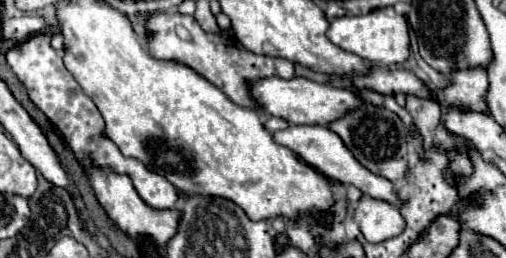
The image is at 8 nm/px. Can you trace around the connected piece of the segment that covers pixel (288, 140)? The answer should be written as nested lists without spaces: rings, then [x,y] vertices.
[[[289,125],[287,129],[275,131],[273,133],[275,143],[289,147],[293,153],[297,153],[307,165],[315,167],[319,173],[323,173],[329,179],[337,179],[343,185],[355,185],[363,191],[363,195],[371,195],[375,199],[383,199],[391,205],[401,205],[399,197],[393,189],[393,183],[371,173],[369,169],[365,169],[359,161],[355,161],[355,157],[351,155],[351,151],[343,145],[343,141],[339,139],[339,135],[335,135],[333,131],[329,131],[329,127],[315,127],[315,125]]]

